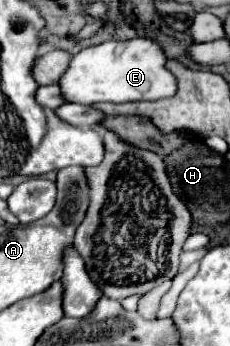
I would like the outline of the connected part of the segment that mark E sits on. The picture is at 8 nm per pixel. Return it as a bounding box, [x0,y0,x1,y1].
[58,37,176,105]

